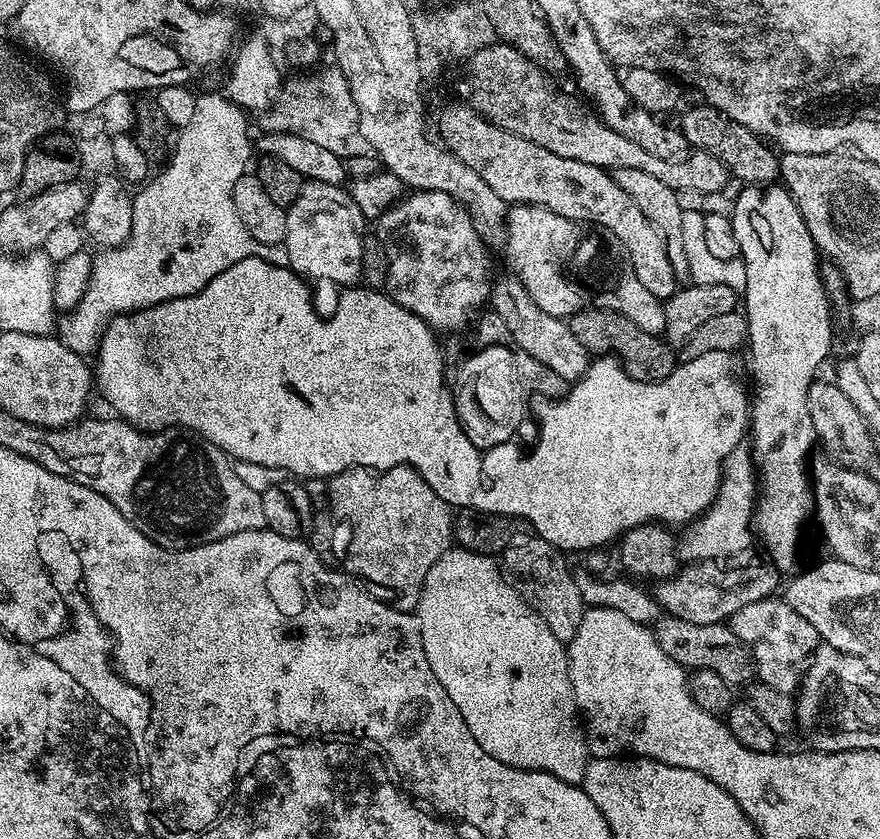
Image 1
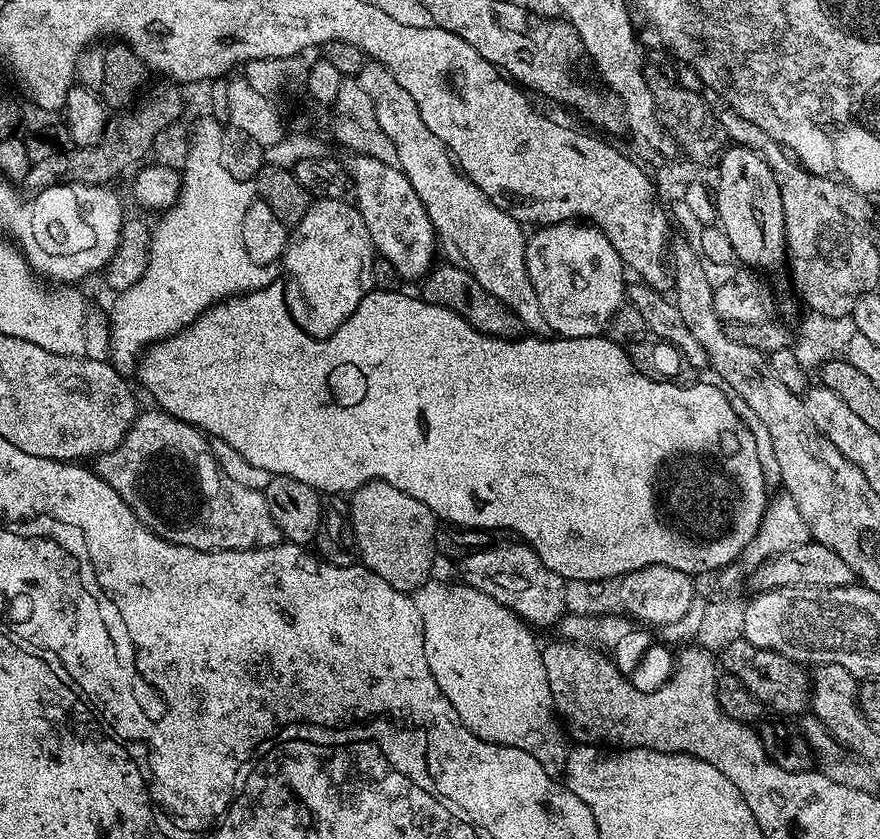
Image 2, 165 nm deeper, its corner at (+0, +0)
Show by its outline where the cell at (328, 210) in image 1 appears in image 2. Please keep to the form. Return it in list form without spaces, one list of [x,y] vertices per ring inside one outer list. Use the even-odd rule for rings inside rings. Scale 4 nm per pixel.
[[[344,198],[313,199],[301,220],[291,229],[282,257],[288,312],[292,321],[313,340],[322,341],[333,336],[346,318],[354,314],[358,302],[374,288],[370,230],[366,230],[366,222],[362,222],[359,207],[347,202]]]

